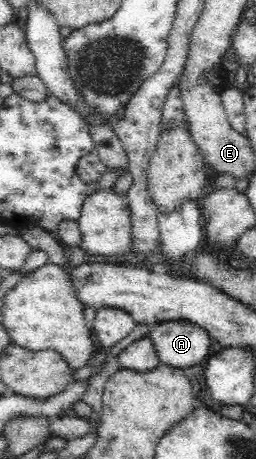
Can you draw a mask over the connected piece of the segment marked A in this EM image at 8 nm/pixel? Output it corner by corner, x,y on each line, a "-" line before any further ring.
187,320
163,321
147,336
161,365
185,369
198,366
210,357
211,338
201,327

